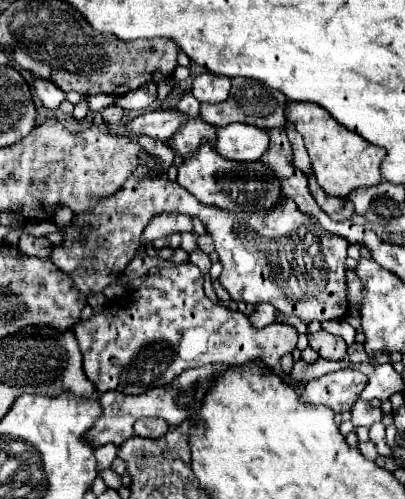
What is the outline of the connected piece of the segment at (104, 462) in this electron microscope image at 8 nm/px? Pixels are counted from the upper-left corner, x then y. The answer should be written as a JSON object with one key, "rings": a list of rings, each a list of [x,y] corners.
{"rings":[[[104,444],[104,446],[96,448],[94,456],[96,456],[96,462],[98,462],[98,470],[110,468],[112,460],[116,458],[116,452],[118,452],[118,448],[114,444]]]}

